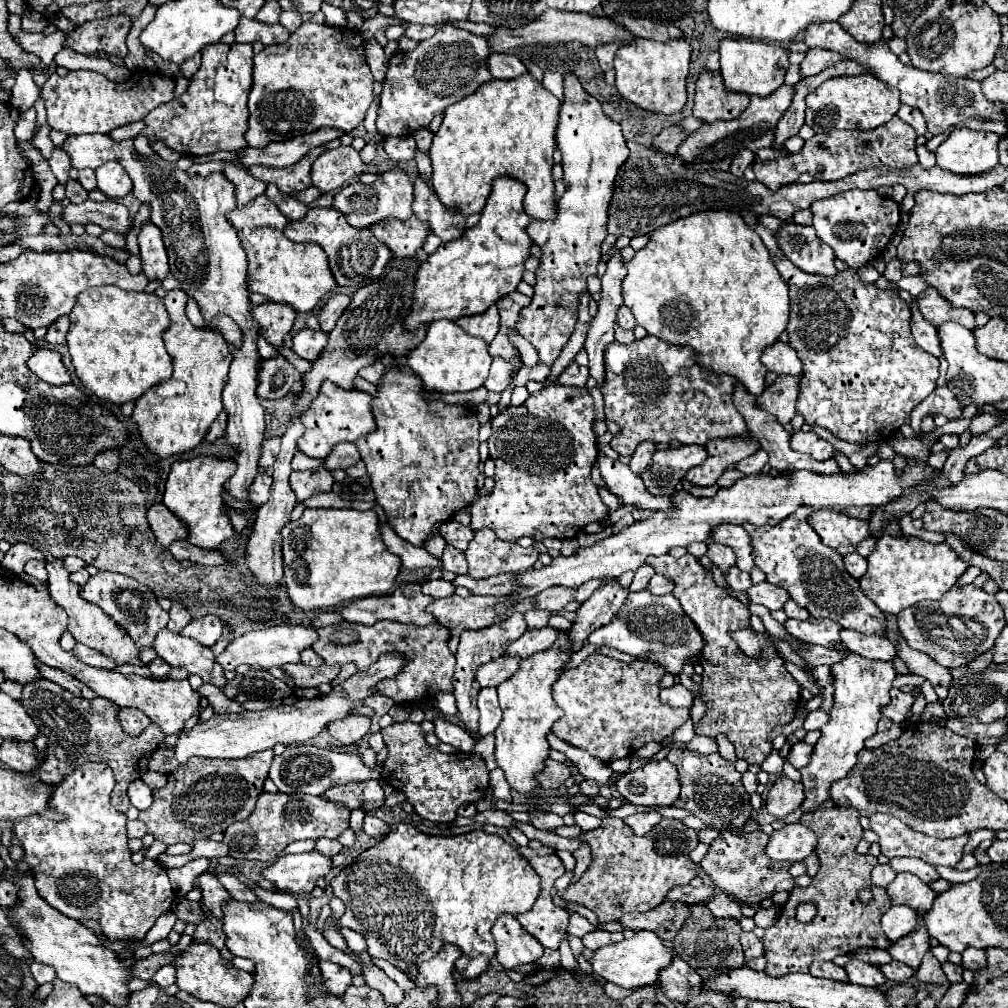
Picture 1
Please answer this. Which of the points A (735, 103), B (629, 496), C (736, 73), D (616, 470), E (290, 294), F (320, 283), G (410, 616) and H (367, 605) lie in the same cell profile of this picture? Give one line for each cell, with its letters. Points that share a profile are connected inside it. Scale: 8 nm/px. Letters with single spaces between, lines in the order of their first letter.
A
B D
C
E F
G H

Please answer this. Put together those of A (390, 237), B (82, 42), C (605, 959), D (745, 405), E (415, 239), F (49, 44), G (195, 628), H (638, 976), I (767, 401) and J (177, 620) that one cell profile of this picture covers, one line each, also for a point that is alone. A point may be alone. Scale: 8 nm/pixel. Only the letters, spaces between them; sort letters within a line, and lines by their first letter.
A E
B
C H
D
F
G
I
J

